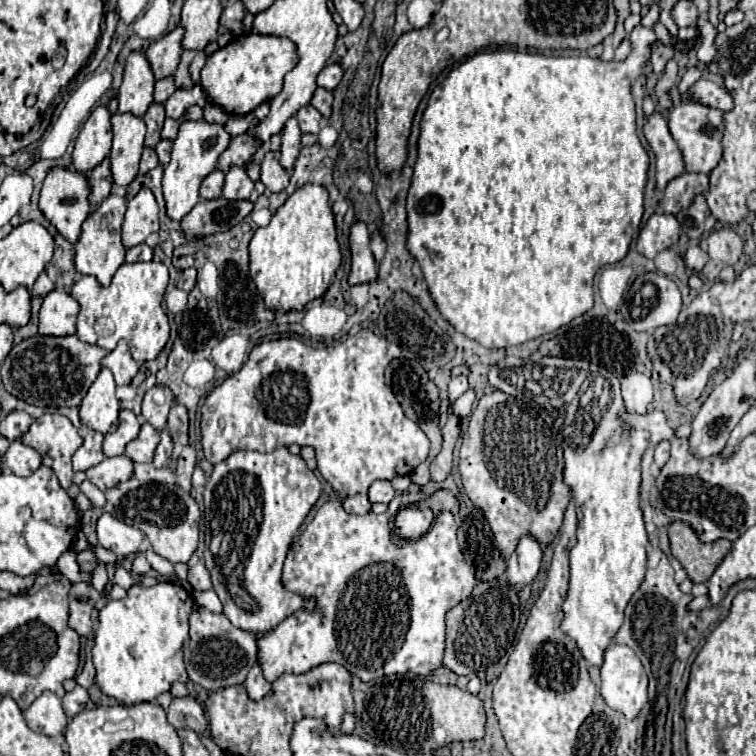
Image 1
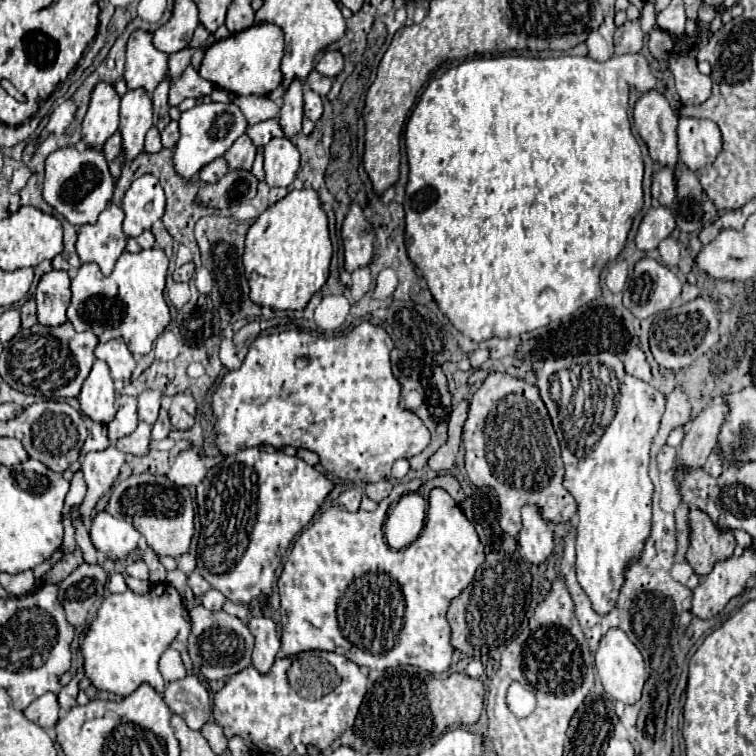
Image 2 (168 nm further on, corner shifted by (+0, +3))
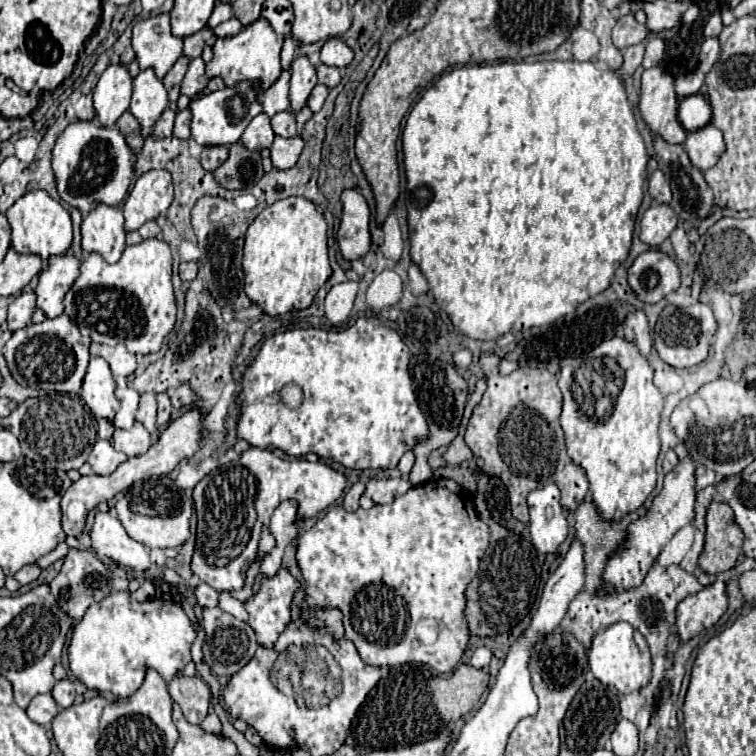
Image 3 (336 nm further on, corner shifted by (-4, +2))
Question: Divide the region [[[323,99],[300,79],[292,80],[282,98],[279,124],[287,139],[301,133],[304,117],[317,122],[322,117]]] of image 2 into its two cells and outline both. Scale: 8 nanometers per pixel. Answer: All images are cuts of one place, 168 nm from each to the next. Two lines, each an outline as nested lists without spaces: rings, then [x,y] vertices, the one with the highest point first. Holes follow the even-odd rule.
[[[300,79],[292,80],[282,98],[279,124],[287,139],[301,133],[304,119],[303,89],[303,81]]]
[[[304,86],[303,89],[303,114],[304,117],[310,118],[312,122],[317,122],[322,117],[323,99],[311,88]]]

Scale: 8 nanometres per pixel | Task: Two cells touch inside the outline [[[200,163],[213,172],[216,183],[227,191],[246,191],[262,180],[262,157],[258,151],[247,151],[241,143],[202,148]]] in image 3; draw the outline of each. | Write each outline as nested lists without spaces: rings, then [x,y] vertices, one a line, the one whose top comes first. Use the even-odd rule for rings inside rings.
[[[241,143],[229,145],[228,160],[213,171],[216,183],[227,191],[246,191],[262,180],[262,157],[258,151],[247,151]]]
[[[221,145],[218,148],[202,148],[200,163],[207,172],[216,171],[228,160],[229,146]]]

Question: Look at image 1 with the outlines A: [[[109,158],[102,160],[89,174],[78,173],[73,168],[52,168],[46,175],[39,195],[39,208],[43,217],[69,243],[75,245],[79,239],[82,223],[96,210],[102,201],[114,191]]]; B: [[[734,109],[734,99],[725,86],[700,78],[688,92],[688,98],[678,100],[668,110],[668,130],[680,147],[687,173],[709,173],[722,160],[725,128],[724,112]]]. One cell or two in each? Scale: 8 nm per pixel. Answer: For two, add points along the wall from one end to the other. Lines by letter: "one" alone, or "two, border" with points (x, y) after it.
A: two, border (87, 174), (88, 202), (92, 210)
B: two, border (688, 97), (719, 108), (723, 112)

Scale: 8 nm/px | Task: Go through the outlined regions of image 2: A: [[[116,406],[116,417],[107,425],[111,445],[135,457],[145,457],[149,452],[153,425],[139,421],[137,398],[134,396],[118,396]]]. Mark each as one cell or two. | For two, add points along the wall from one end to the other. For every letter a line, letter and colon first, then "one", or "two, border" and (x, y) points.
A: two, border (139, 421), (130, 433), (123, 435), (115, 444)

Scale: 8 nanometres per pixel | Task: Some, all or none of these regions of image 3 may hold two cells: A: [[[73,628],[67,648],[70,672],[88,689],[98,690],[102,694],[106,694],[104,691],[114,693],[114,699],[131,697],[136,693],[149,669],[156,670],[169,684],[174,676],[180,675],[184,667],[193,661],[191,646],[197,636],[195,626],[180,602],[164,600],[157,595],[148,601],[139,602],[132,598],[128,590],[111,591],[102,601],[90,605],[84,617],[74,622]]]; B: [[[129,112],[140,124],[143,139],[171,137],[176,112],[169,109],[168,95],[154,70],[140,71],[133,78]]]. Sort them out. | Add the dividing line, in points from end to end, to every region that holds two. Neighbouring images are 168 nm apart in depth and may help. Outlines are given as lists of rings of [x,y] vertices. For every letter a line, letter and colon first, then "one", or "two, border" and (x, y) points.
A: one
B: two, border (168, 108), (153, 124), (151, 135)

